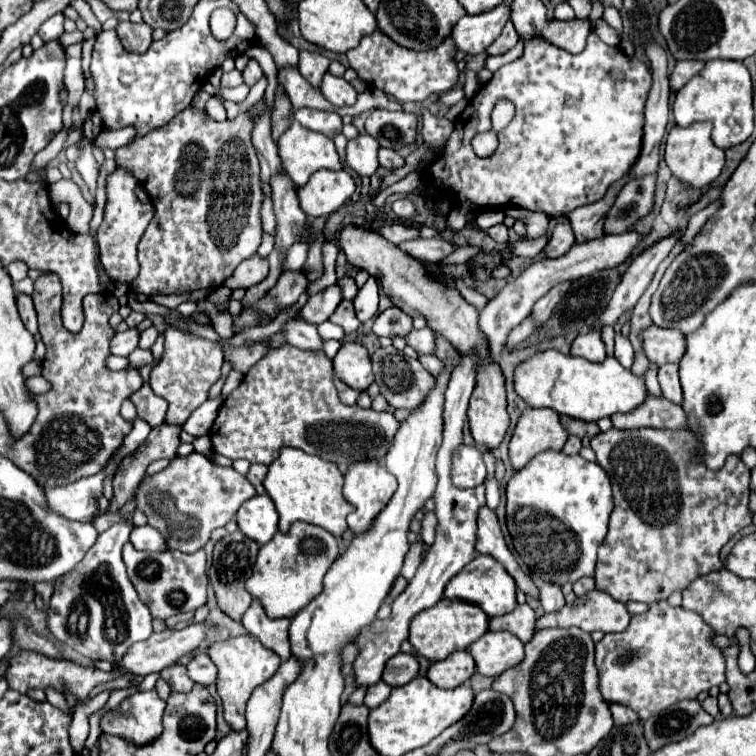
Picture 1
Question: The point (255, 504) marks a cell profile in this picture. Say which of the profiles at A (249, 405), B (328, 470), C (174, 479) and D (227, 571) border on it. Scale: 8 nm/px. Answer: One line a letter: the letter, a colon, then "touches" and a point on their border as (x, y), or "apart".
A: apart
B: touches (275, 510)
C: touches (242, 504)
D: touches (248, 536)

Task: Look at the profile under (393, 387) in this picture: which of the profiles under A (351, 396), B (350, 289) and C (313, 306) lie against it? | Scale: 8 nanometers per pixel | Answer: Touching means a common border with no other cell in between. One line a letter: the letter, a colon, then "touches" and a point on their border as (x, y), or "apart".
A: apart
B: apart
C: apart

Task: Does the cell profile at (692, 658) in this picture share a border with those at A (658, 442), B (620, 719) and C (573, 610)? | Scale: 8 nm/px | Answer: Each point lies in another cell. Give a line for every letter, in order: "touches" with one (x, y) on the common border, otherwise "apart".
A: touches (657, 600)
B: touches (628, 708)
C: touches (622, 630)

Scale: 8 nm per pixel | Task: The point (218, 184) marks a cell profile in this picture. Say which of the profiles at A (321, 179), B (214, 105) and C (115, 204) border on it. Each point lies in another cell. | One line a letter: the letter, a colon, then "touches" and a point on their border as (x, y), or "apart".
A: apart
B: touches (213, 118)
C: touches (139, 241)

